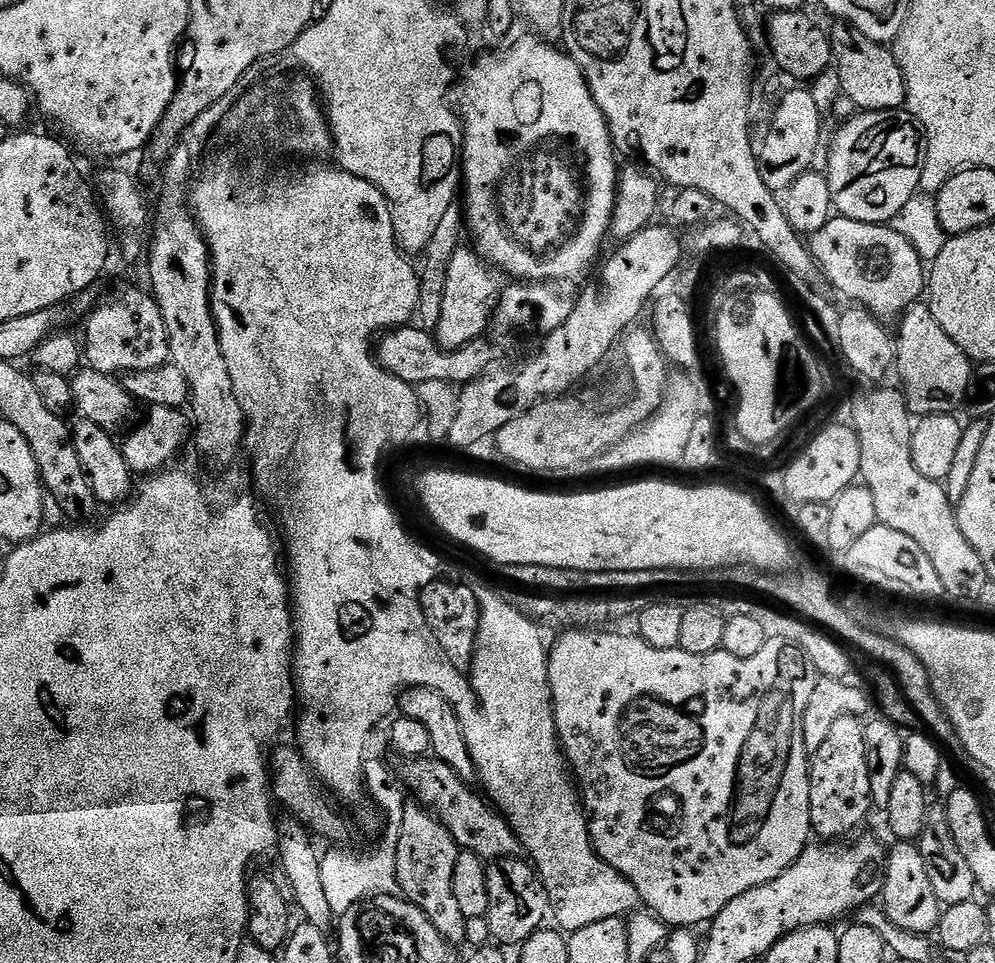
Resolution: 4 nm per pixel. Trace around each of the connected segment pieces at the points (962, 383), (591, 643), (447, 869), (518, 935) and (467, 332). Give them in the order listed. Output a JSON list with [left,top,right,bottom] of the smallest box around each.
[[895,302,974,417],[548,630,818,930],[397,802,466,946],[486,858,549,946],[434,246,506,352]]

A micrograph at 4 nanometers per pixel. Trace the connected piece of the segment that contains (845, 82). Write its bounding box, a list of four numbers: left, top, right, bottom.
[831,22,908,112]

